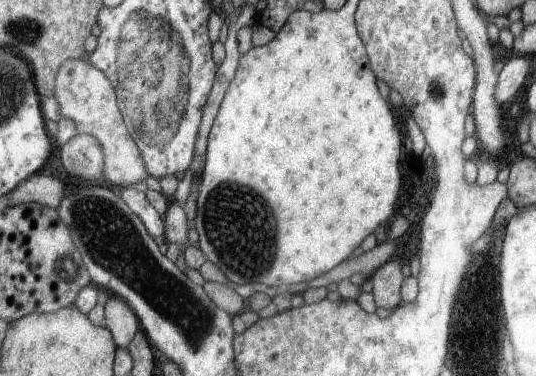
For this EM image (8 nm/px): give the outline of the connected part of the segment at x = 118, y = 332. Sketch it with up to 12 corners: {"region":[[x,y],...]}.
{"region":[[110,295],[105,318],[118,347],[140,327],[131,307]]}

